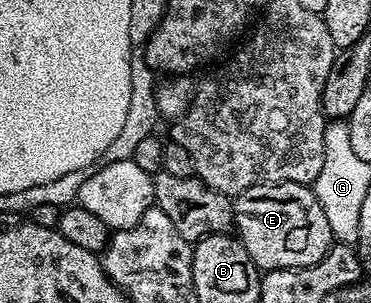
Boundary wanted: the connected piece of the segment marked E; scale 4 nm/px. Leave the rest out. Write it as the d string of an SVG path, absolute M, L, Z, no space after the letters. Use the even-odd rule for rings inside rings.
M289 180L281 184L255 184L232 200L232 208L238 239L260 270L308 268L311 264L319 262L334 243L330 222L326 222L326 214L318 202L315 191L309 185L295 184Z

